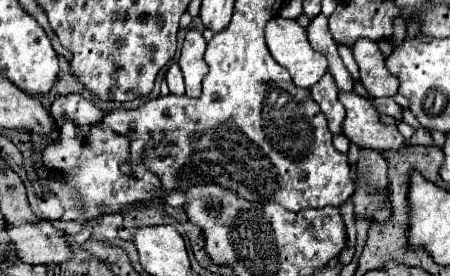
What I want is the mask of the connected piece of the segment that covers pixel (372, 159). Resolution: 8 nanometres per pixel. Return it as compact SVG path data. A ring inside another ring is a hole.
M361 148L355 180L355 218L365 216L371 222L385 222L391 214L387 202L387 164L377 150Z

